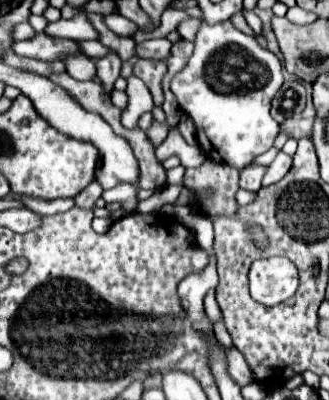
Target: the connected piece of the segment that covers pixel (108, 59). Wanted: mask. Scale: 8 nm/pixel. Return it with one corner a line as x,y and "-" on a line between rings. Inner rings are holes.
115,52
97,60
97,76
101,80
101,86
103,86
103,92
107,98
111,98
113,84
119,78
119,70
121,70
121,60

